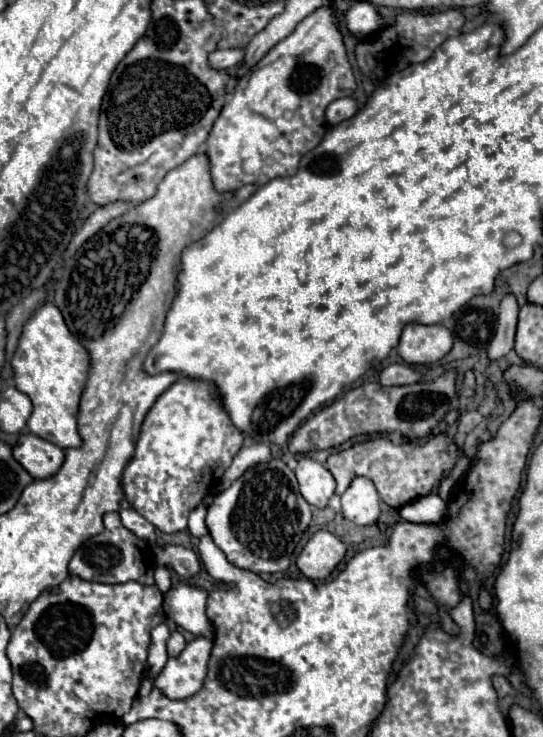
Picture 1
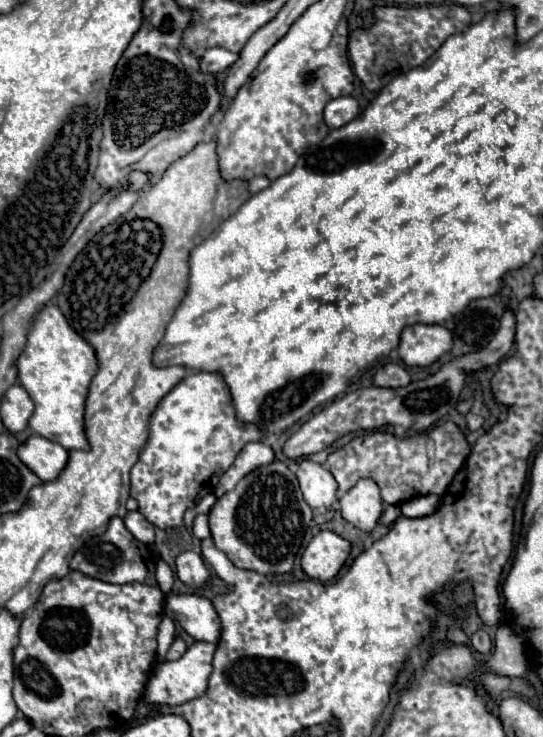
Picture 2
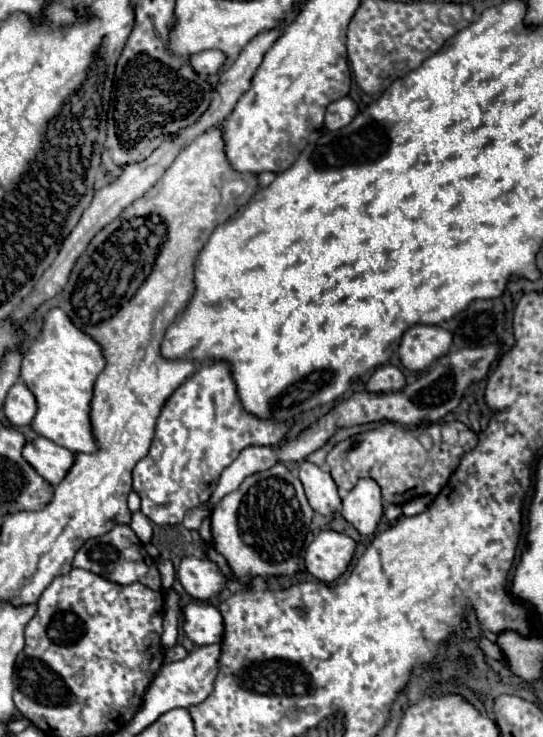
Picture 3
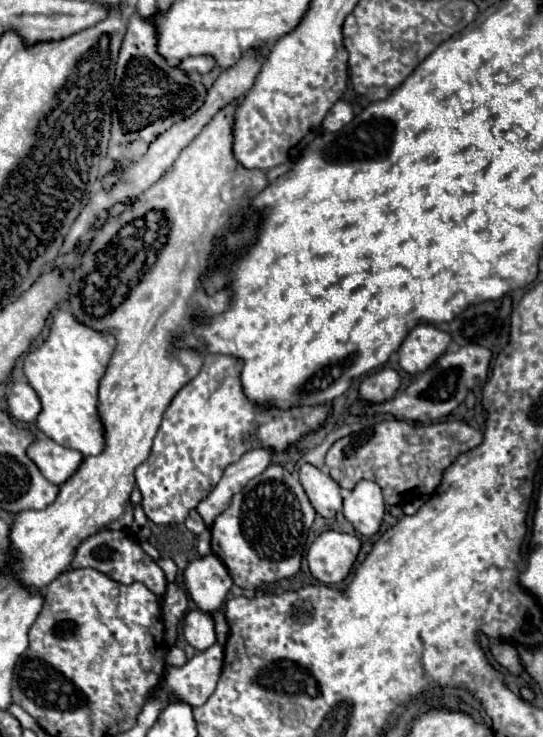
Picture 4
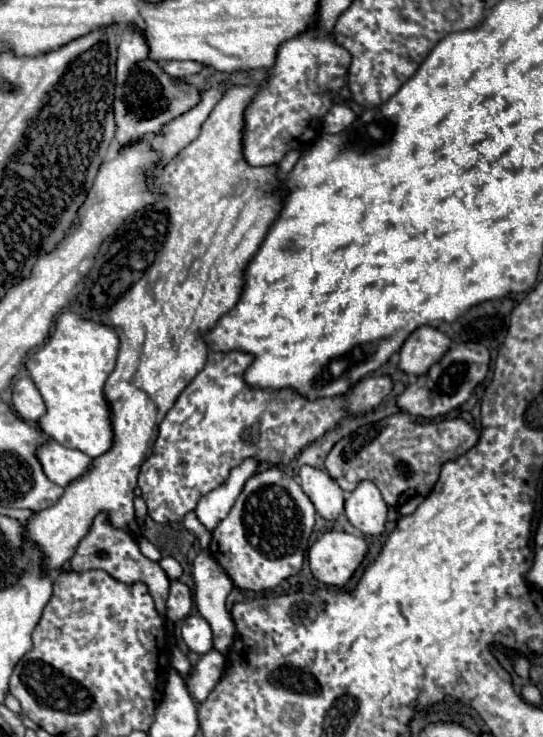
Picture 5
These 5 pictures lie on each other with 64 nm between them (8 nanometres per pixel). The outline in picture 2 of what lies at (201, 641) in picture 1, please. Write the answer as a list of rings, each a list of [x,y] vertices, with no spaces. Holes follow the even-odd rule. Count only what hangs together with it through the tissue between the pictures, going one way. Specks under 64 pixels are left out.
[[[194,642],[186,654],[174,662],[162,662],[154,668],[148,686],[146,686],[146,694],[144,700],[150,704],[152,710],[158,710],[156,706],[180,706],[186,704],[190,700],[196,700],[200,696],[204,696],[204,692],[208,690],[208,680],[212,674],[212,658],[216,652],[216,644],[208,644],[208,642]]]

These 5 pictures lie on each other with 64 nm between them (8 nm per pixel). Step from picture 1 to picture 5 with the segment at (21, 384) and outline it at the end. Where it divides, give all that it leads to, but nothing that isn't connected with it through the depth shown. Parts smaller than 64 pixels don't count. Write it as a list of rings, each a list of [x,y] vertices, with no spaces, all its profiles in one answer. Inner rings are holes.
[[[62,312],[56,320],[54,334],[26,360],[26,368],[48,408],[48,412],[40,418],[40,428],[62,446],[76,448],[90,458],[102,456],[112,446],[112,408],[108,408],[108,400],[104,396],[104,380],[108,380],[116,366],[118,344],[120,340],[112,328],[86,320],[76,312]]]

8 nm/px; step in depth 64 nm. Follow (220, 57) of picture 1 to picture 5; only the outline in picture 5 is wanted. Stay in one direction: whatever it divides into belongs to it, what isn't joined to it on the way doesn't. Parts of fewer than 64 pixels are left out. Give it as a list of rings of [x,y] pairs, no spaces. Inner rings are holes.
[[[172,61],[164,64],[164,72],[170,76],[190,76],[202,70],[202,64],[194,61]]]

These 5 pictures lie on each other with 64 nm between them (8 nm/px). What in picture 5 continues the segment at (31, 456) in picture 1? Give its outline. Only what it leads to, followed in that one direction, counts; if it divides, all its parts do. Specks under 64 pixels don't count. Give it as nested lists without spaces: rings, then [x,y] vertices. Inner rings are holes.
[[[48,440],[40,448],[38,456],[40,456],[46,476],[62,488],[68,486],[72,480],[80,478],[82,474],[86,474],[88,468],[92,468],[90,456],[86,456],[80,450],[66,448],[66,446],[58,444],[56,440]]]

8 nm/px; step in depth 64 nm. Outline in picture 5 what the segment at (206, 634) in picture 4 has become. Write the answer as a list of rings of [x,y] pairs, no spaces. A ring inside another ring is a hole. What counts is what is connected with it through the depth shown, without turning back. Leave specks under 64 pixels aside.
[[[190,614],[184,624],[182,624],[182,638],[186,642],[186,646],[204,656],[212,650],[212,630],[210,630],[210,624],[198,616],[198,614]]]

